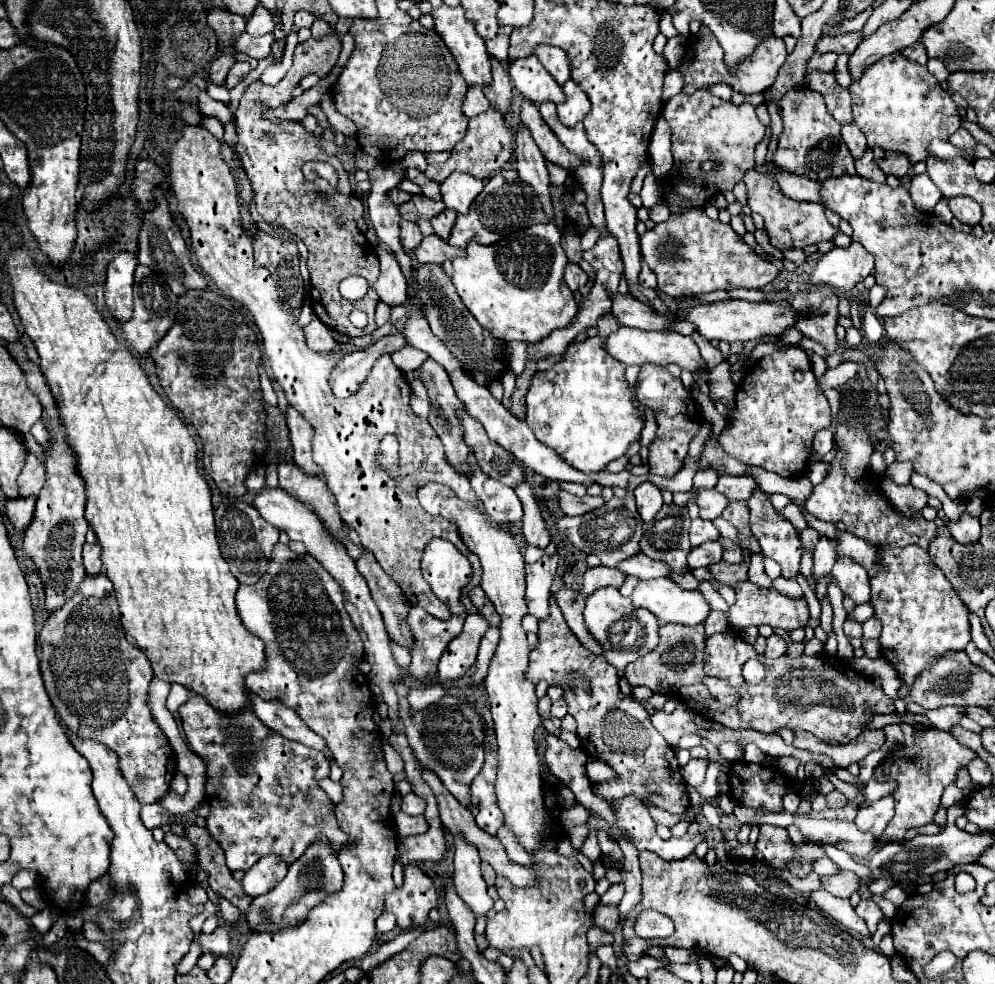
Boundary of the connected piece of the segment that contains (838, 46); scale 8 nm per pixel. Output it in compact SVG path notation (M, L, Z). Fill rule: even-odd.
M845 33L845 35L837 35L837 37L823 35L815 43L815 53L823 55L823 53L836 52L851 55L861 42L861 39L863 39L861 33Z

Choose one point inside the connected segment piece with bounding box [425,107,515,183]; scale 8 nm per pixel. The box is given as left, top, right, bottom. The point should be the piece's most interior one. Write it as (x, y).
(488, 145)

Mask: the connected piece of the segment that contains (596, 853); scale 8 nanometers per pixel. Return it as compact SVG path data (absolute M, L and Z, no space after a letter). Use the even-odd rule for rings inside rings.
M591 831L591 833L587 835L587 839L583 841L583 855L589 857L593 863L599 861L599 857L601 857L601 847L599 847L599 843L597 843L597 839L595 839L595 835L593 835L593 831Z

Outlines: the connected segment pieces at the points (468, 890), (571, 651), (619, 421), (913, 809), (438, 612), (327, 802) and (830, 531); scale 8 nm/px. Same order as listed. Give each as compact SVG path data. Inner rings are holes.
M453 839L453 841L455 841L453 883L457 895L475 913L475 919L487 917L487 913L493 909L493 899L487 895L487 883L481 875L479 851L475 847L469 847L465 839Z
M551 597L551 615L549 619L539 621L537 635L539 643L529 655L529 667L525 671L525 677L535 685L539 681L547 681L549 685L563 687L565 691L563 699L569 705L569 713L577 721L581 749L587 755L597 757L611 765L617 775L613 781L593 785L593 791L603 799L635 795L639 799L651 801L653 805L669 813L683 815L689 807L689 799L673 749L651 725L649 713L643 707L643 703L623 701L625 695L619 691L617 685L619 683L617 669L611 667L603 655L593 655L579 643L579 639L569 631L569 627L565 627L565 619L561 619L561 611L557 611L557 603L553 603L553 597ZM647 779L657 781L659 787L657 801L651 799L649 791L643 785Z
M605 313L597 327L597 337L571 343L561 363L549 371L537 371L525 395L525 421L531 425L535 437L583 473L601 471L609 461L623 457L627 447L639 441L645 427L643 409L633 405L633 393L625 381L625 365L601 351L601 335L615 331L619 321L611 313Z
M915 727L913 737L915 737L915 745L911 747L903 745L893 753L885 755L873 773L877 781L893 779L897 783L893 791L895 815L883 833L887 841L903 841L909 829L931 823L933 815L939 809L939 799L945 787L955 783L957 771L975 757L975 753L969 747L957 743L947 731L939 731L933 727Z
M183 125L181 127L181 137L173 143L171 147L171 157L169 157L169 183L171 189L177 197L177 211L185 217L189 233L191 233L191 249L197 261L197 267L215 283L215 287L223 293L223 297L231 297L235 301L239 301L241 305L245 305L249 309L249 313L253 315L255 325L259 327L261 339L263 339L263 349L269 357L273 375L277 377L279 385L283 387L287 401L313 425L315 435L313 435L313 461L323 469L325 481L329 485L329 489L333 491L335 499L337 499L337 507L341 511L341 517L347 521L349 527L353 527L359 533L361 545L367 547L375 559L379 561L379 565L397 581L397 585L403 589L407 601L411 605L423 607L432 616L438 619L449 619L451 611L449 605L445 605L443 601L439 601L429 583L423 579L419 563L421 563L421 555L425 545L439 537L439 539L447 539L451 541L463 555L467 555L471 567L473 567L473 575L469 579L469 583L463 587L463 603L465 609L473 607L465 595L471 587L479 585L479 577L481 577L481 569L477 567L475 555L471 555L471 551L463 545L463 541L459 539L457 527L453 523L449 523L447 519L437 519L429 513L423 511L423 507L417 503L417 489L429 481L437 481L443 483L447 487L455 487L457 495L461 495L463 499L471 499L475 501L475 493L469 487L469 481L463 473L455 471L455 467L445 459L445 449L441 439L435 435L433 427L425 421L419 419L409 405L409 395L411 395L411 387L405 379L405 375L393 365L389 355L381 355L373 369L369 371L369 379L365 379L359 389L347 397L347 399L339 399L333 395L329 379L331 371L339 365L339 361L343 359L341 353L329 351L329 353L317 353L311 351L305 343L305 333L297 323L297 317L293 313L291 307L285 307L285 303L279 299L277 287L269 275L269 271L265 267L257 267L253 263L253 239L249 239L249 235L245 235L247 231L241 225L241 217L239 217L239 201L237 201L237 187L235 181L229 173L229 167L223 163L221 159L221 151L219 151L219 141L203 127L197 125ZM393 433L399 439L399 455L401 455L401 479L391 479L377 463L375 463L375 451L379 441L383 439L383 435Z
M197 693L179 707L179 715L181 721L189 715L201 719L199 729L185 725L185 739L207 765L207 801L213 807L207 829L223 847L229 869L247 871L271 853L291 865L319 835L329 839L335 853L347 847L351 839L339 827L333 803L319 787L319 781L329 777L329 761L321 751L265 727L251 709L223 713Z
M805 515L807 523L811 527L815 527L817 531L821 531L823 537L835 541L837 545L837 553L841 557L851 557L855 563L863 565L867 569L869 578L875 575L875 555L877 555L877 547L869 545L865 539L859 539L855 535L851 535L849 531L839 531L833 523L825 523L819 519L809 519L809 515Z

